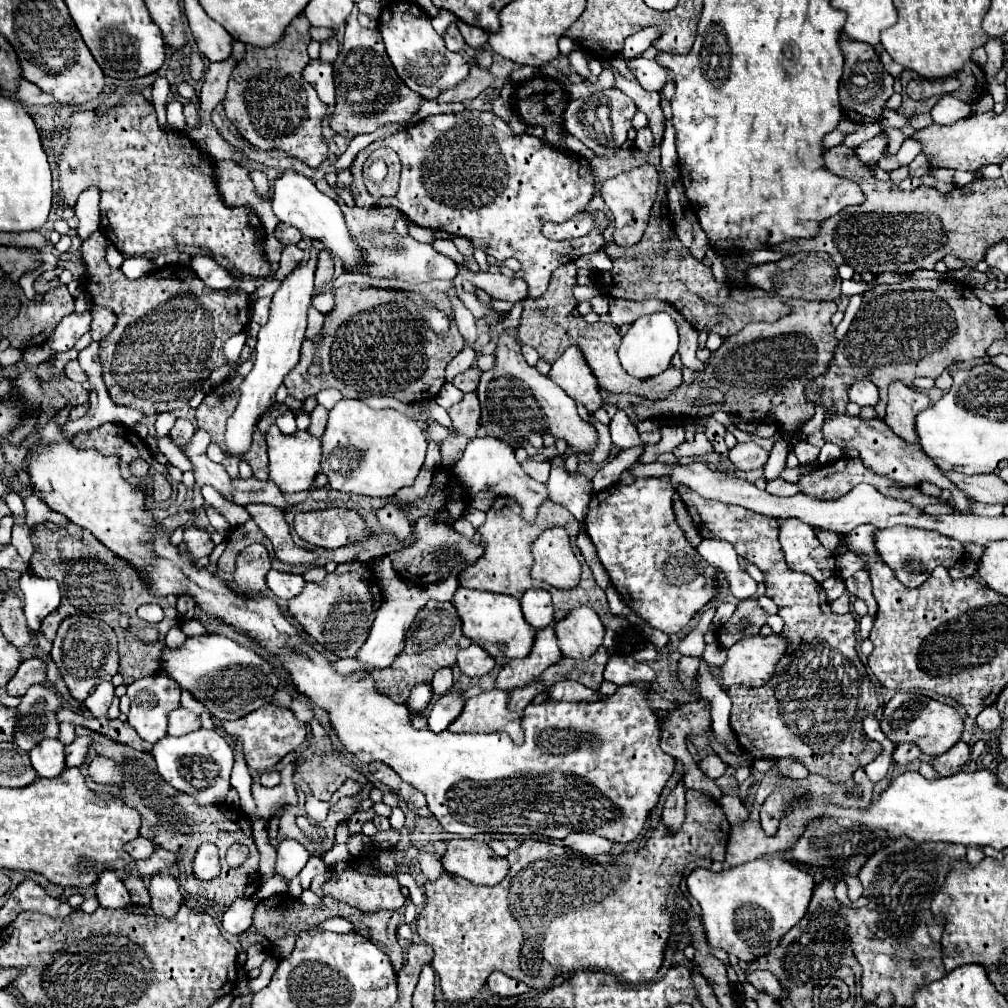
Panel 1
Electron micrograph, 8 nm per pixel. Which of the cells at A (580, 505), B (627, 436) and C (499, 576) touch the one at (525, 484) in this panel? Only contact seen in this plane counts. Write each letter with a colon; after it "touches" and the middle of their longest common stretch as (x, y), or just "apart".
A: touches (546, 491)
B: apart
C: touches (521, 509)

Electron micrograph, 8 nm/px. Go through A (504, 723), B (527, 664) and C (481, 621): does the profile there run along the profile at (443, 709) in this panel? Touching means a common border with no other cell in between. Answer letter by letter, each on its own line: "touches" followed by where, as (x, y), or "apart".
A: touches (458, 715)
B: apart
C: apart

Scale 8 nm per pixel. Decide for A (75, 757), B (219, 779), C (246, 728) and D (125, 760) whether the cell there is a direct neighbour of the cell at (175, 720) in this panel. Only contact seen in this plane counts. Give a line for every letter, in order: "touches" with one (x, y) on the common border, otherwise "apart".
A: apart
B: touches (184, 734)
C: apart
D: apart

